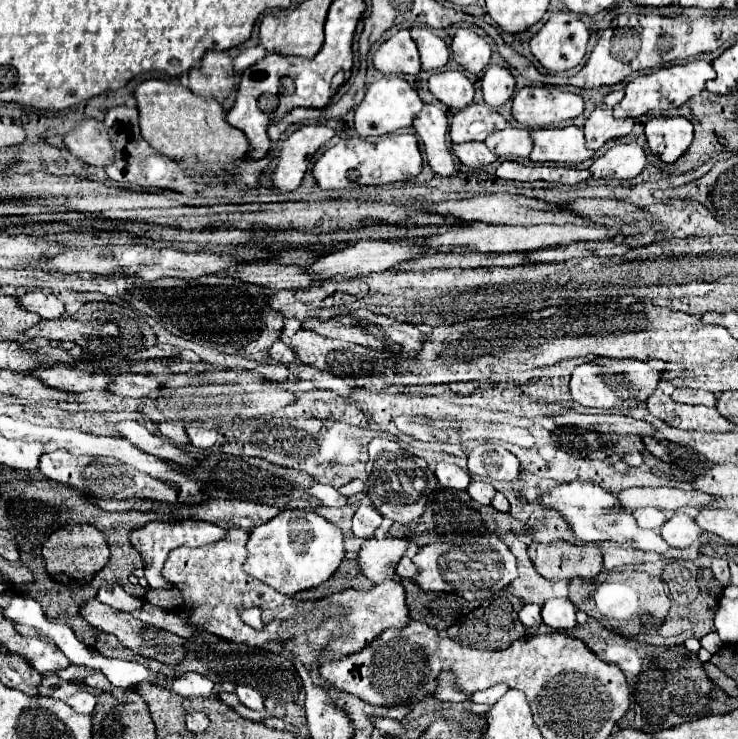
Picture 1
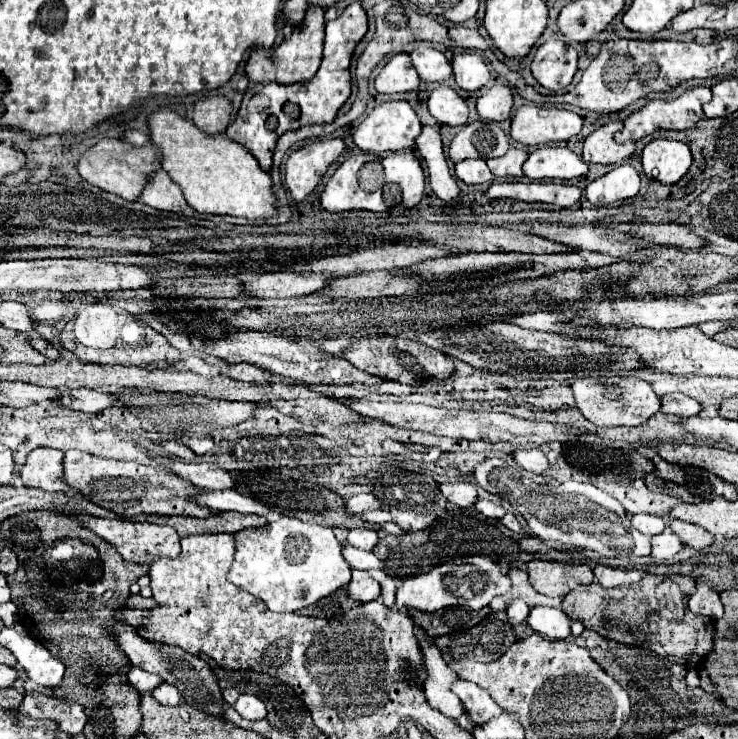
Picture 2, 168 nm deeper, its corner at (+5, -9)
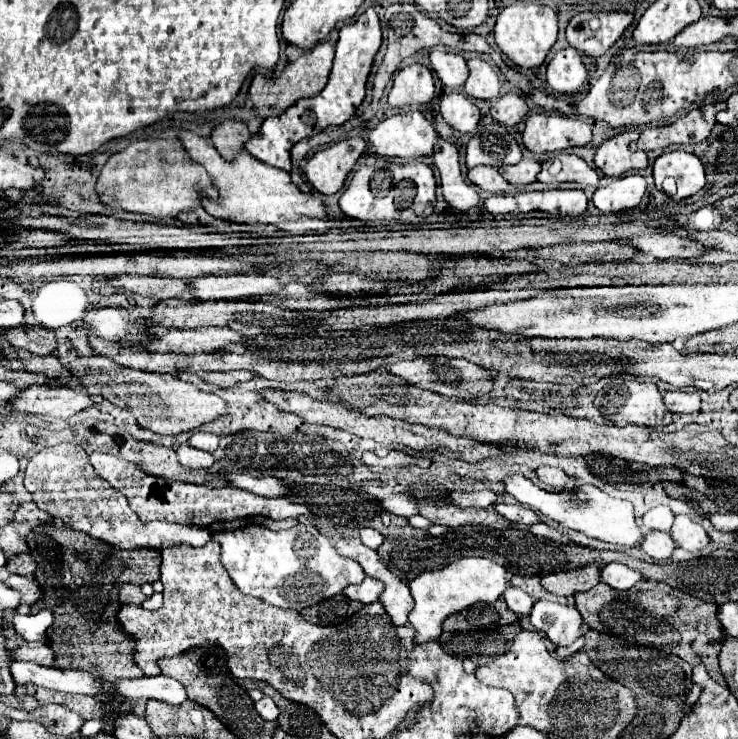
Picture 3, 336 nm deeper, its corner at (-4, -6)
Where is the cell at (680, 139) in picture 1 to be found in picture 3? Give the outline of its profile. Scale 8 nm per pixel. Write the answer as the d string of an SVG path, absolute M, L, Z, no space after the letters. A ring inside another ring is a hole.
M669 151L659 155L653 163L653 177L657 189L677 201L695 195L705 185L703 163L695 153L687 151Z

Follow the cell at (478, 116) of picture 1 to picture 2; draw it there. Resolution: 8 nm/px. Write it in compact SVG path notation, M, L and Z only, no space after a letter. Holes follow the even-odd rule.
M472 122L466 124L450 144L452 162L462 162L468 158L500 158L508 152L508 136L498 128L496 122Z

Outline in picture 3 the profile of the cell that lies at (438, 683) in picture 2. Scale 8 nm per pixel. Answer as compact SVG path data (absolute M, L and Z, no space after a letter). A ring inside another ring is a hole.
M463 557L459 561L449 563L443 569L421 573L409 583L409 587L415 599L409 623L415 627L415 641L427 643L439 639L441 623L445 621L445 617L475 603L495 603L509 587L509 581L507 581L507 569L501 567L499 563L483 557Z

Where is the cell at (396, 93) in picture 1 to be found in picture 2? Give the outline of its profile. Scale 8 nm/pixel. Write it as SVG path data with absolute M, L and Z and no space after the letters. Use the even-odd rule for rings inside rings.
M394 100L394 102L386 102L378 108L374 108L366 120L358 126L358 130L354 132L354 142L362 152L374 152L374 154L382 154L382 152L396 152L396 150L406 150L406 148L414 148L414 140L420 136L422 132L422 124L416 116L416 112L412 110L412 106L404 100Z

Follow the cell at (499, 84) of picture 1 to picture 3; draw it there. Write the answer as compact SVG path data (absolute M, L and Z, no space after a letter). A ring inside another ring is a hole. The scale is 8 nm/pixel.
M505 93L491 105L491 117L503 125L517 125L527 113L527 103L517 93Z

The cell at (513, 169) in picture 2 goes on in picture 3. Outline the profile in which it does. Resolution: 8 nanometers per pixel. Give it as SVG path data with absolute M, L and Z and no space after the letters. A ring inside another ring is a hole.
M523 157L517 165L511 167L501 167L501 175L513 183L513 185L525 185L525 183L533 183L537 179L537 173L541 171L541 165L535 159L527 159Z

